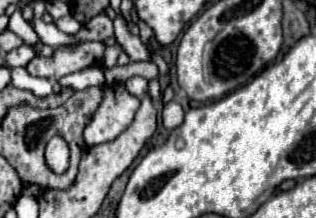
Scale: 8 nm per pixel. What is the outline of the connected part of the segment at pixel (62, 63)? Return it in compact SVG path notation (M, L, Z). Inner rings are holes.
M80 41L74 45L56 47L52 57L42 57L42 55L34 57L26 65L26 69L30 75L58 81L68 73L76 73L86 67L100 65L104 51L106 51L106 45L102 41Z

